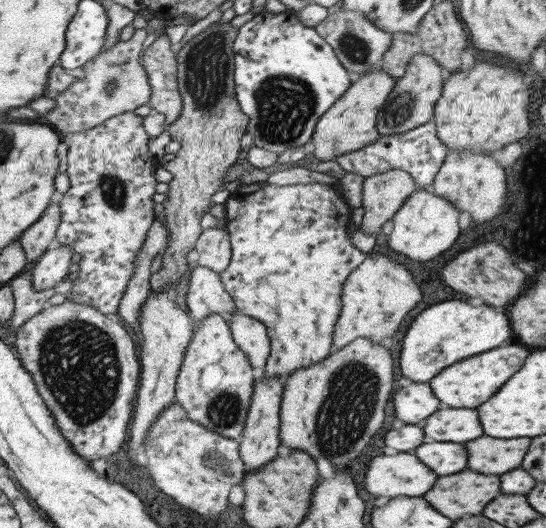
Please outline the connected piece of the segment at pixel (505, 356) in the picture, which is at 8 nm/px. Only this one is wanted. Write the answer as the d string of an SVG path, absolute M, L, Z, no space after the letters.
M498 346L490 352L482 352L478 356L470 356L466 360L460 360L456 364L450 364L448 368L442 368L436 376L428 380L428 386L432 394L448 408L476 408L482 404L488 396L492 396L520 366L526 358L526 350L518 346Z

